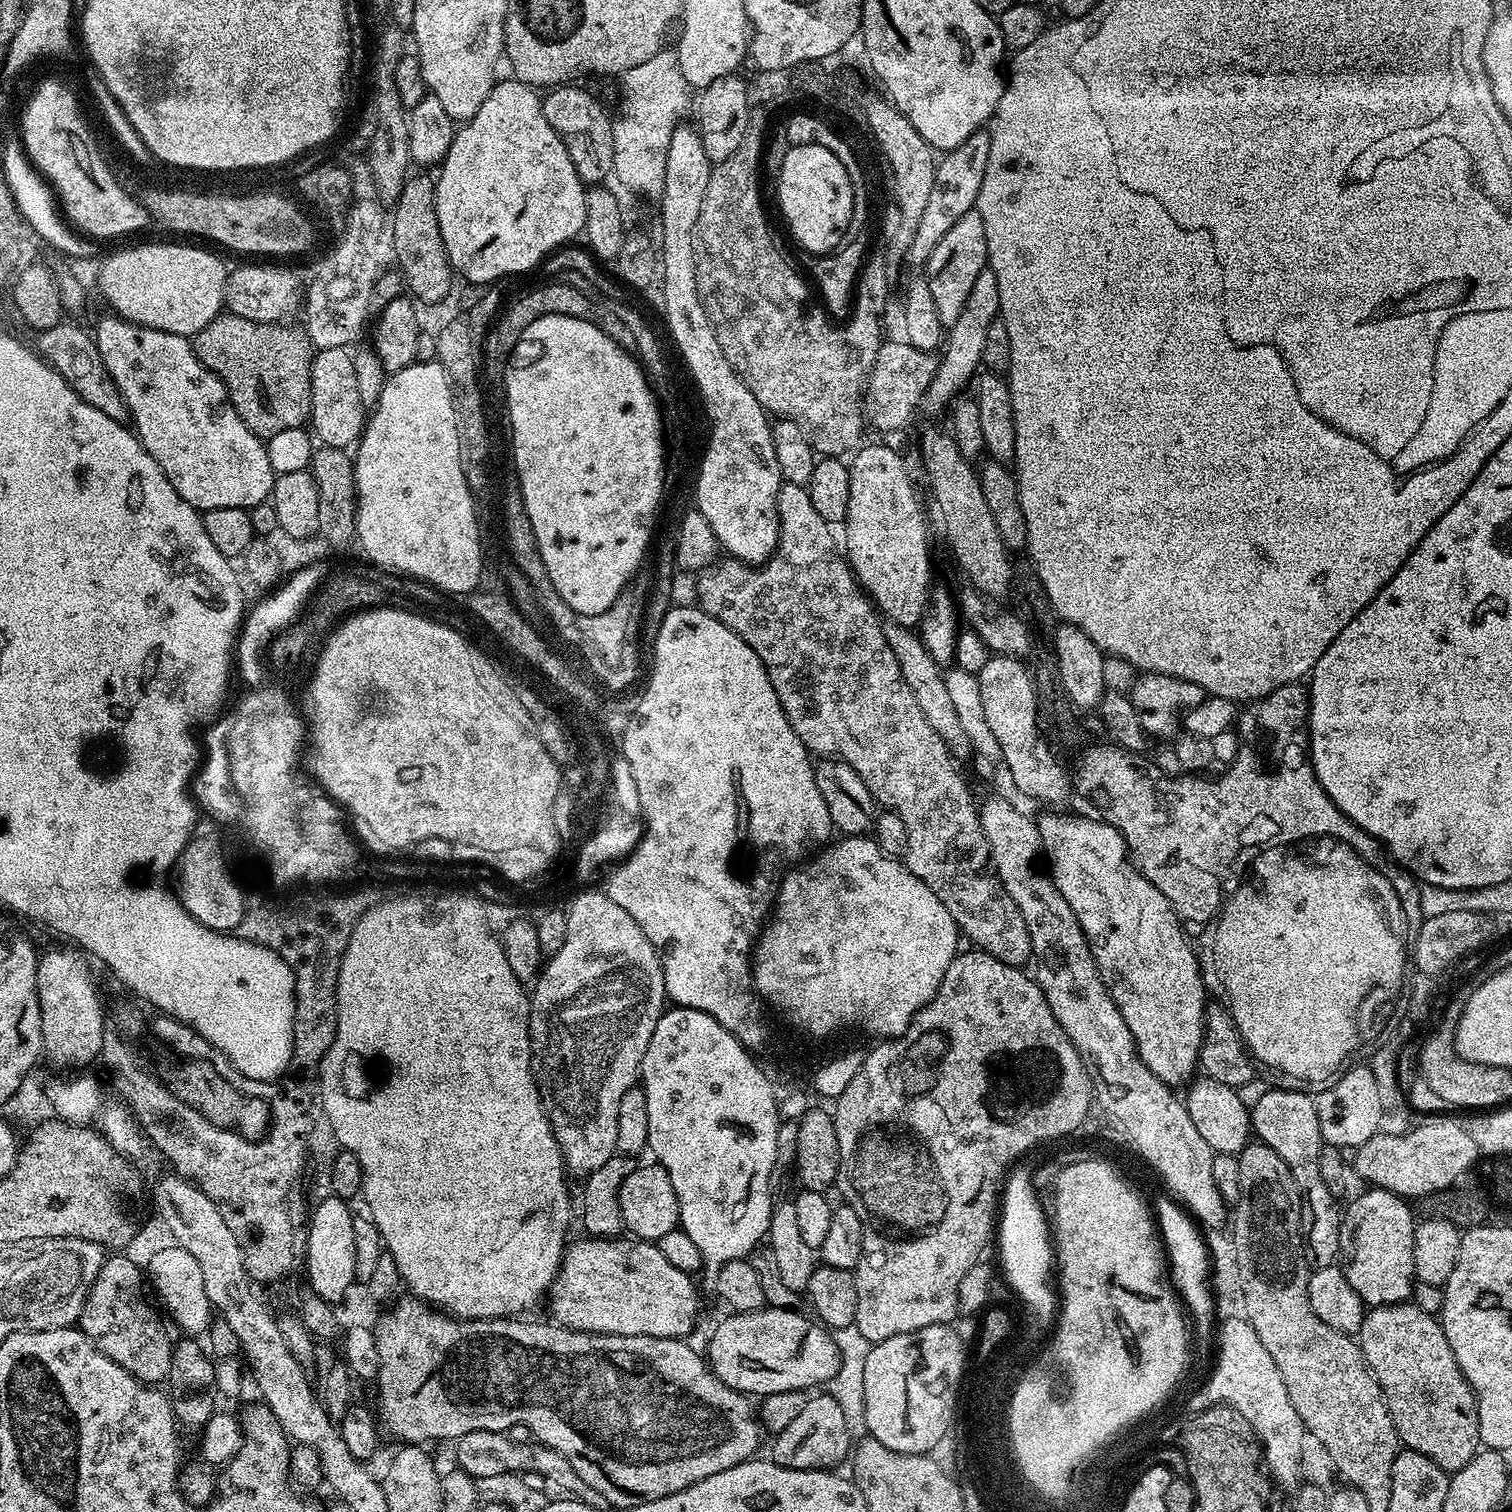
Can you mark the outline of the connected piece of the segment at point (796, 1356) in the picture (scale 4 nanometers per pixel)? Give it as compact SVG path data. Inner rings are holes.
M765 1306L753 1312L732 1312L708 1340L708 1367L723 1384L752 1398L819 1389L838 1370L840 1351L833 1335L813 1323L800 1310L790 1308Z

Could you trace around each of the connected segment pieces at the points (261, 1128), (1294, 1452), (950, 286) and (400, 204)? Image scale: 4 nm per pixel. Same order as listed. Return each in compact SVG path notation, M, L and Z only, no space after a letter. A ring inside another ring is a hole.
M185 1059L172 1072L172 1077L167 1078L166 1084L182 1103L194 1107L203 1114L210 1122L218 1127L235 1129L248 1140L258 1140L268 1131L272 1123L272 1109L269 1101L264 1101L260 1096L243 1096L240 1092L232 1089L232 1084L227 1080L228 1076L216 1071L211 1059Z
M1248 1319L1228 1320L1220 1328L1220 1354L1215 1357L1215 1362L1221 1365L1216 1372L1211 1384L1211 1394L1224 1396L1224 1399L1231 1399L1233 1404L1242 1404L1241 1408L1252 1413L1264 1440L1268 1440L1268 1454L1272 1456L1272 1466L1277 1470L1277 1476L1285 1484L1292 1484L1296 1479L1297 1460L1300 1457L1300 1423L1302 1418L1298 1418L1298 1410L1290 1406L1290 1394L1286 1394L1286 1385L1282 1382L1282 1374L1278 1374L1278 1366L1274 1366L1274 1358L1270 1358L1270 1353L1266 1351L1266 1346L1262 1346L1262 1338L1254 1330L1254 1326Z
M975 210L962 214L962 218L958 218L954 227L944 235L942 242L934 246L934 254L930 254L926 269L930 295L934 298L934 307L938 309L938 318L945 329L952 328L954 322L958 322L962 306L966 306L966 298L987 262L986 226L982 222L982 214Z
M409 175L394 201L394 207L396 209L392 208L390 212L390 223L396 251L395 263L400 264L398 272L403 277L405 289L421 305L440 304L452 288L454 269L448 260L446 246L442 242L442 230L438 226L435 179L431 175Z

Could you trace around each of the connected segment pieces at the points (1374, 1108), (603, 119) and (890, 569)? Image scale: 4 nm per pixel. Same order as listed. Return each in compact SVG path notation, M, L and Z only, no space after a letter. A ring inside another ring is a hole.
M1353 1065L1347 1069L1335 1084L1323 1089L1316 1097L1319 1132L1325 1145L1341 1150L1354 1150L1381 1129L1380 1120L1384 1115L1378 1086L1371 1067ZM1349 1148L1349 1149L1348 1149Z
M556 86L543 97L542 103L546 122L558 134L562 146L566 146L566 154L570 154L570 162L574 162L574 170L588 186L600 186L607 176L613 175L614 166L614 134L612 133L613 117L584 88L576 86Z
M868 444L855 449L848 464L850 506L842 525L842 548L849 568L873 605L894 624L915 629L924 619L932 584L932 544L928 541L928 516L920 492L904 460L888 444Z

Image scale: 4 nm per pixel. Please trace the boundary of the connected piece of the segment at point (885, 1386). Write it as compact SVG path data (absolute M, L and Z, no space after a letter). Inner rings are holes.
M935 1324L934 1326L922 1326L922 1330L910 1330L910 1334L894 1334L894 1338L886 1338L882 1342L873 1344L870 1350L870 1358L866 1358L866 1378L864 1379L864 1397L866 1398L866 1426L868 1436L871 1439L882 1442L895 1452L905 1452L906 1454L928 1454L944 1440L944 1435L950 1432L954 1424L956 1415L958 1393L962 1381L965 1379L966 1354L964 1358L964 1344L956 1337L955 1327L947 1324Z

